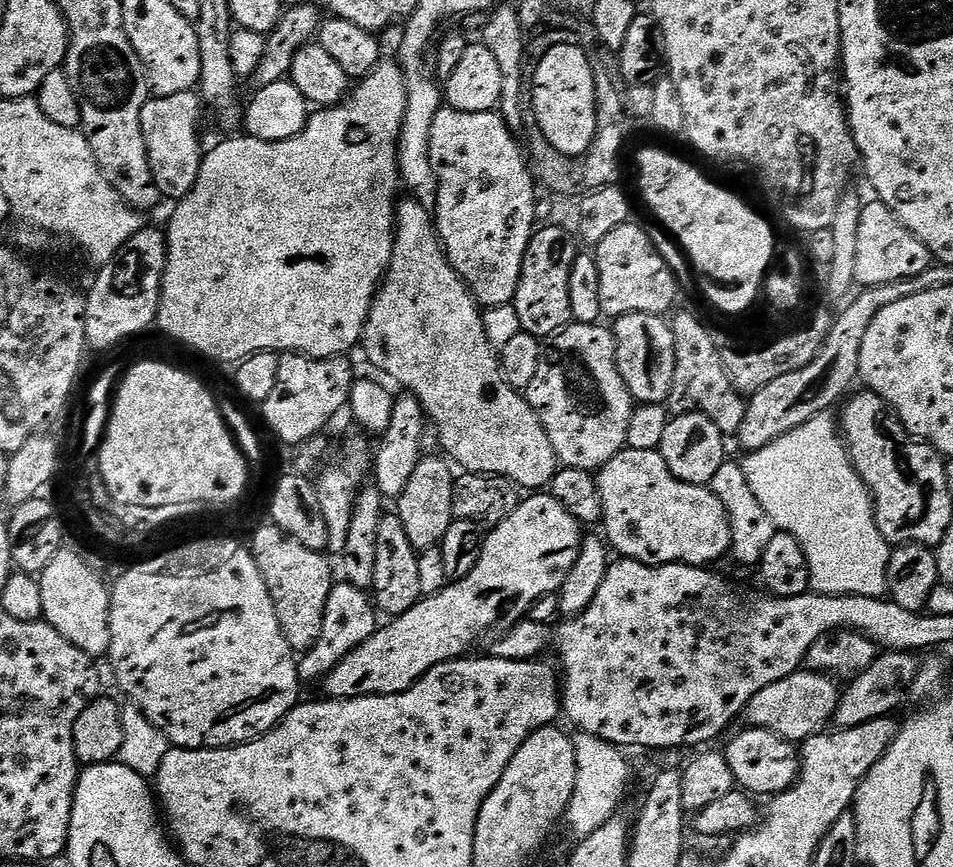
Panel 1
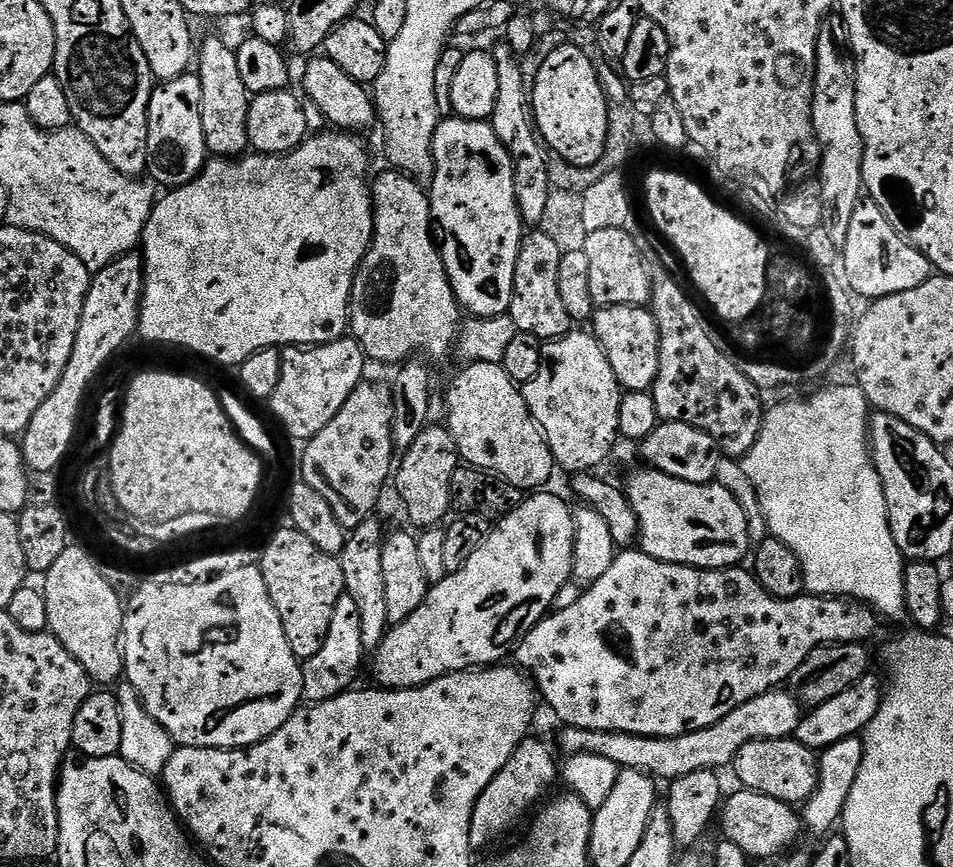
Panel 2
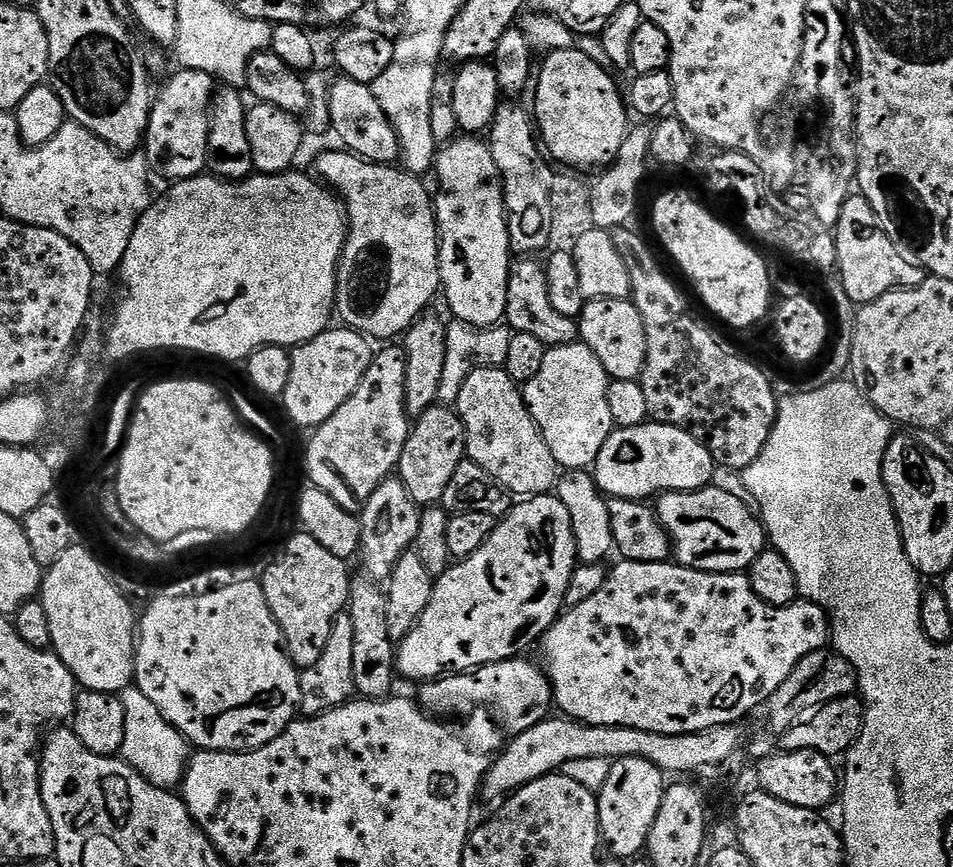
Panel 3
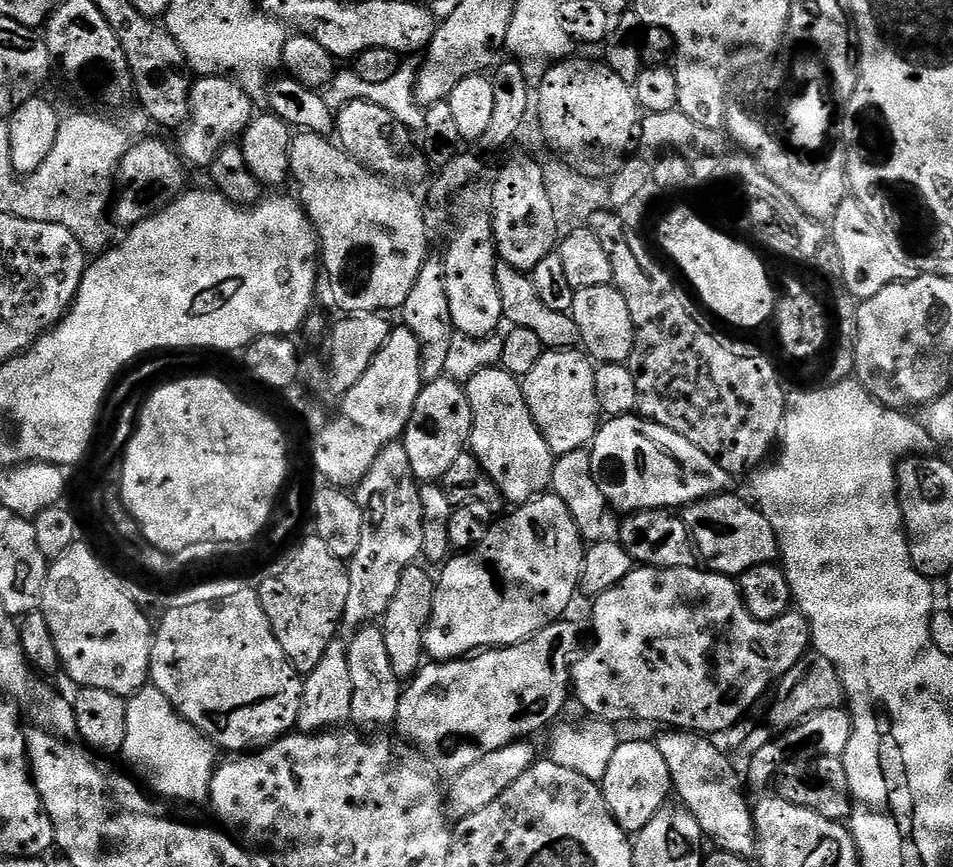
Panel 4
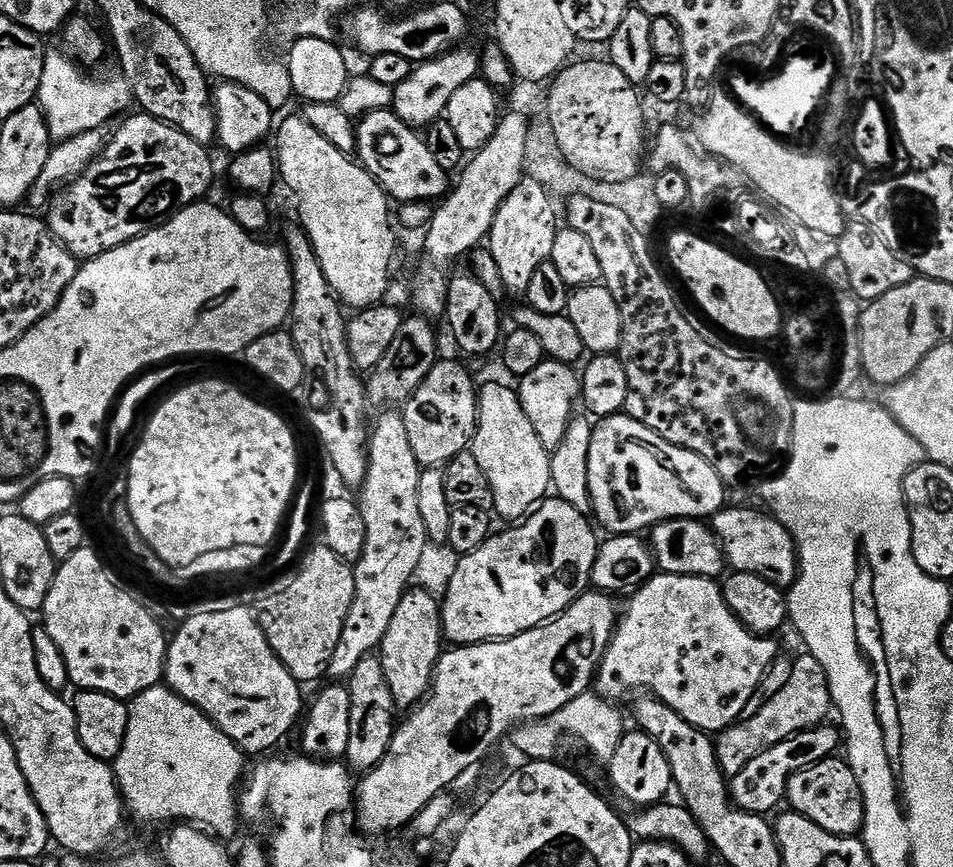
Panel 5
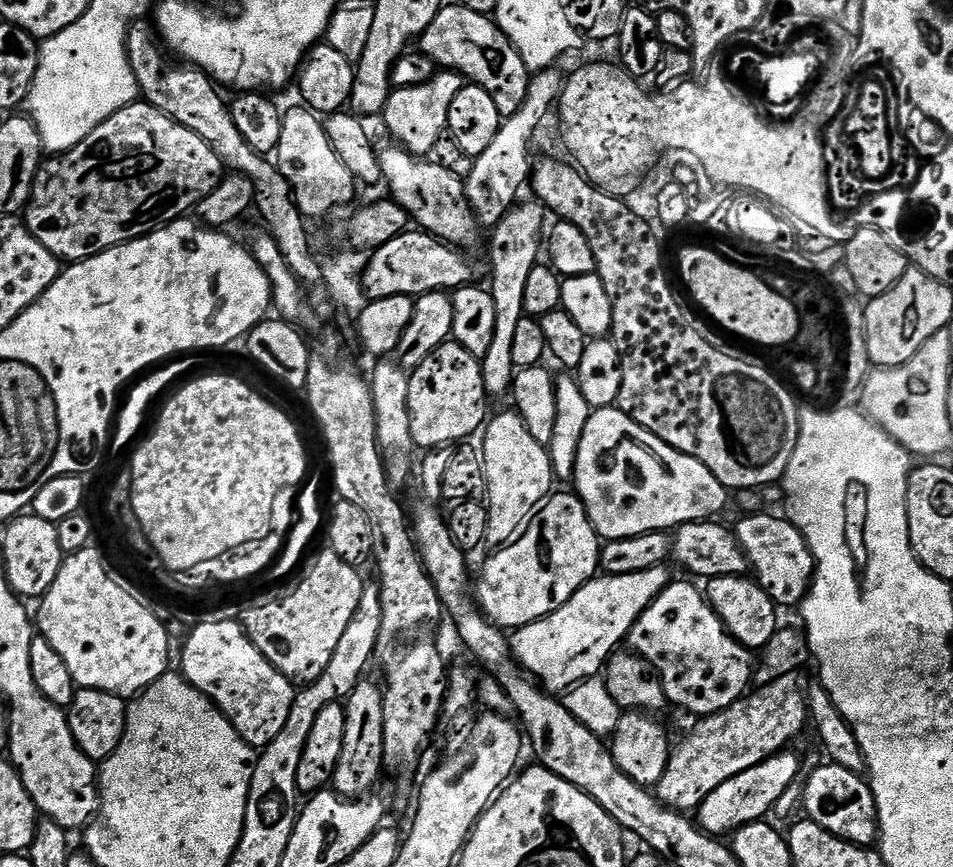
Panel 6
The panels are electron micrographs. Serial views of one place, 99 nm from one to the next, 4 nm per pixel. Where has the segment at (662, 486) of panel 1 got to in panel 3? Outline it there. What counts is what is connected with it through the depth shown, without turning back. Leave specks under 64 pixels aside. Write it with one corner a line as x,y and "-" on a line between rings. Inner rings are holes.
709,486
697,492
666,492
655,501
654,507
672,540
675,563
683,568
744,574
766,547
766,533
759,515
721,488

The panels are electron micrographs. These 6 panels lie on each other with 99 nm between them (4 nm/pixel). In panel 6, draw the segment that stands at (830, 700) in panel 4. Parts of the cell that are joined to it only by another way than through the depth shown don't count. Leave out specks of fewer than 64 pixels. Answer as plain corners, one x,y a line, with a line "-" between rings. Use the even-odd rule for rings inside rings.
791,672
774,682
757,687
757,692
749,691
724,712
697,719
696,729
692,732
693,748
688,744
680,744
671,749
666,770
660,781
654,785
656,799
661,800
667,808
675,808
681,814
695,813
709,792
719,784
734,778
734,774
742,774
742,770
750,770
750,766
758,766
758,762
762,762
767,756
791,745
788,743
810,724
807,694
809,681
799,680
800,678
797,673

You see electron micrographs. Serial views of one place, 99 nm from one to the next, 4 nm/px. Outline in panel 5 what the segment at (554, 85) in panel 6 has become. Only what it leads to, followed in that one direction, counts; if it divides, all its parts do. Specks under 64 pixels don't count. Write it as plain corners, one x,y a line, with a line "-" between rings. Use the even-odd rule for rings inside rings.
516,110
510,112
509,116
508,113
501,115
494,138
490,138
490,142
486,142
486,146
465,163
459,173
460,181
457,184
455,181
447,195
435,205
432,221
423,233
424,257
420,260
416,281
412,284
412,304
419,315
433,322
439,321
439,316
441,319
448,310
452,263
459,256
467,257
487,241
498,206
502,206
502,202
510,196
510,190
525,179
524,170
529,167
526,156
529,117

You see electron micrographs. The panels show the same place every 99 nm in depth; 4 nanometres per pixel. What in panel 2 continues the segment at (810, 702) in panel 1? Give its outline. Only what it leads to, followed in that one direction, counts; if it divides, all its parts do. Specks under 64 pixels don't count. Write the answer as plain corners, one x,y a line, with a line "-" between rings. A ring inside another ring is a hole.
773,690
758,698
750,698
738,710
730,710
722,722
714,726
694,730
674,738
654,738
625,732
588,731
581,728
565,727
560,736
560,746
565,755
594,754
596,757
610,758
620,769
629,768
647,772
660,782
671,782
686,774
698,774
698,770
716,772
733,763
742,746
759,740
786,740
795,733
800,724
802,705
788,690

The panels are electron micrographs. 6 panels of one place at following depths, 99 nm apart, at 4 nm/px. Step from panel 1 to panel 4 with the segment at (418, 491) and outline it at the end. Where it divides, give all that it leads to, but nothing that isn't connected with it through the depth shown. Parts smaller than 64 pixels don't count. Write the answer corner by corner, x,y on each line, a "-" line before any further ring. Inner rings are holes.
441,378
425,384
414,402
414,414
406,426
402,443
410,457
410,470
420,482
443,481
446,470
458,459
472,438
472,411
467,391
455,380

